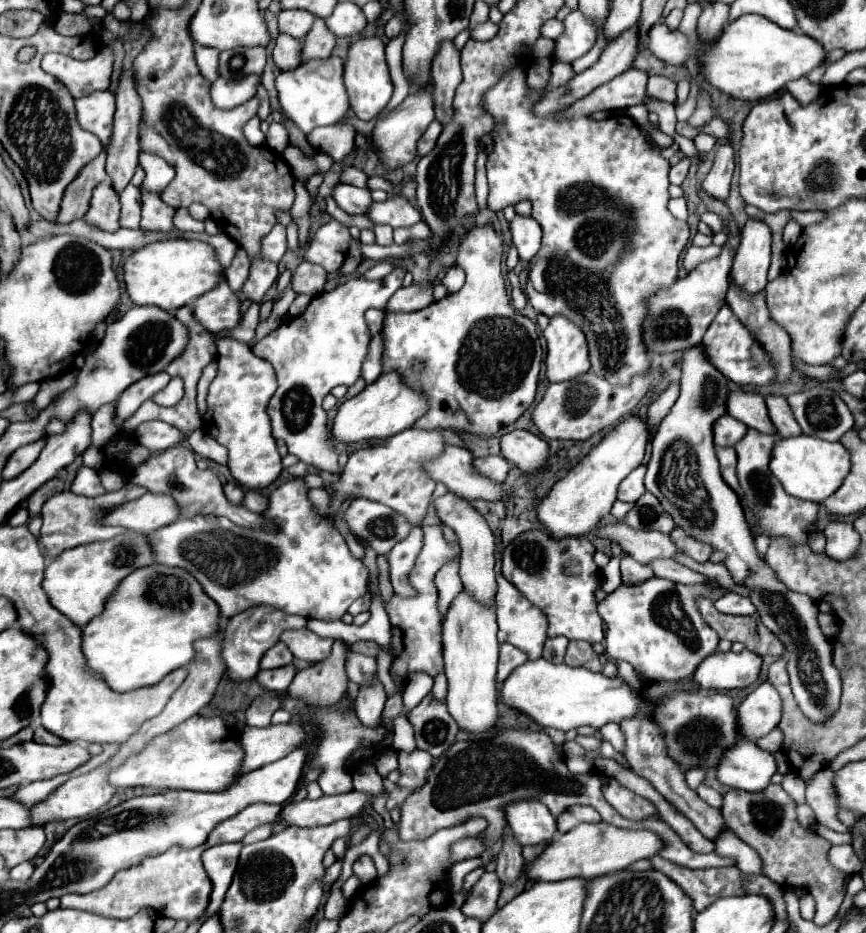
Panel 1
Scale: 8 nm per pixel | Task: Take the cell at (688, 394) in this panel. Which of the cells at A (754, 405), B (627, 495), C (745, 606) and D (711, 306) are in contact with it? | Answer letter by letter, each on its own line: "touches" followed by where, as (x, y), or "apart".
A: touches (727, 402)
B: touches (643, 479)
C: touches (752, 604)
D: touches (692, 347)

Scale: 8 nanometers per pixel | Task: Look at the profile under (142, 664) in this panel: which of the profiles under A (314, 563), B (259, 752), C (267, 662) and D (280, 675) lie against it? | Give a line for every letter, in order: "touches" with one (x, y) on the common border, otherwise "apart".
A: touches (197, 581)
B: apart
C: apart
D: apart

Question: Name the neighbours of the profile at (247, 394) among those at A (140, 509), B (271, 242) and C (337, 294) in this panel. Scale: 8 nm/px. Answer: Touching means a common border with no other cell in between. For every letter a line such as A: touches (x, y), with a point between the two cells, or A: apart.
A: apart
B: apart
C: touches (275, 390)

